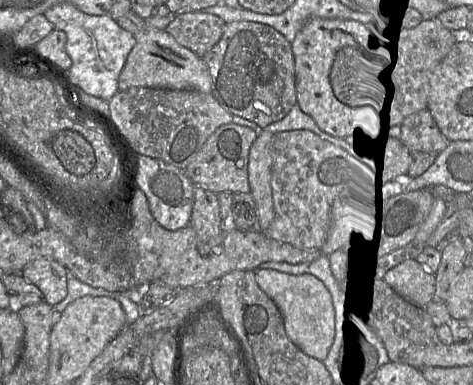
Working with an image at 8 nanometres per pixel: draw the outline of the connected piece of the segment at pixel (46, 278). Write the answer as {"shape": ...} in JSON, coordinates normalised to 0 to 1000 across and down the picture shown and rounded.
{"shape":[[[80,670],[55,688],[44,714],[85,751],[91,779],[108,795],[144,761],[142,699],[114,673]]]}

